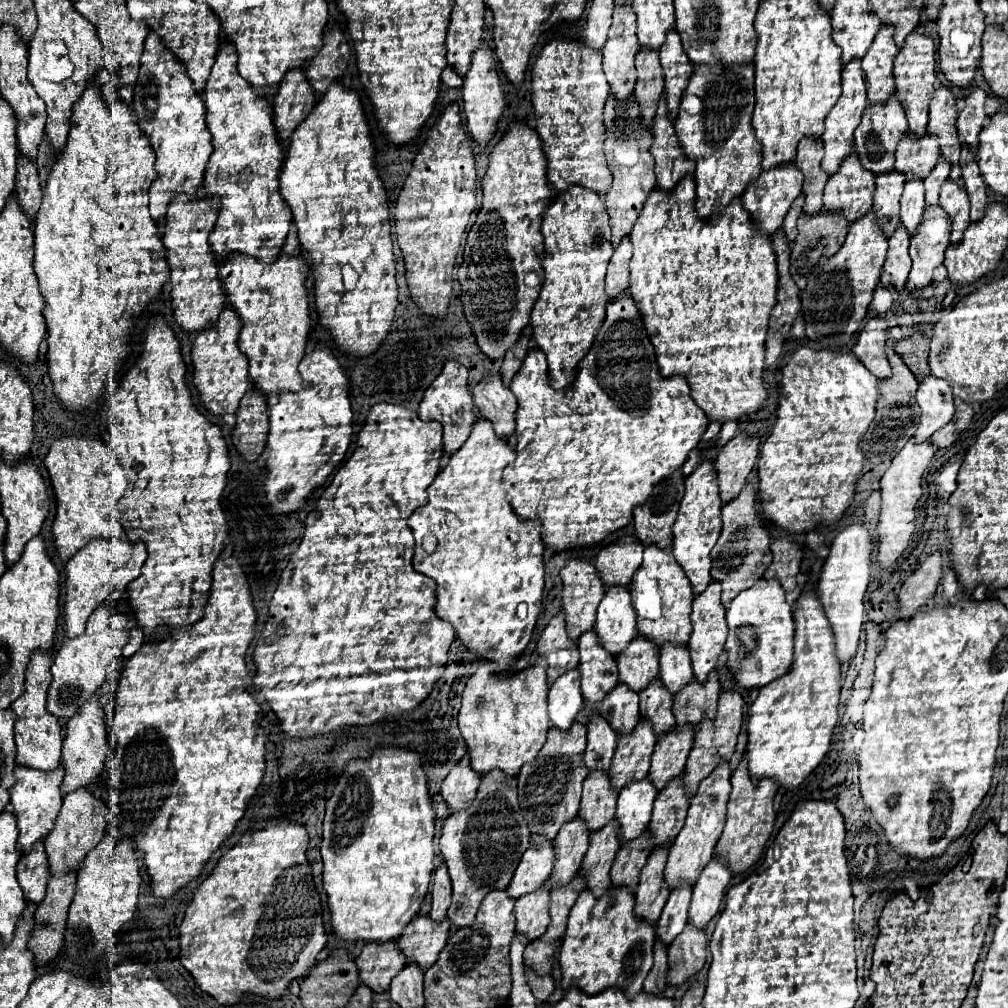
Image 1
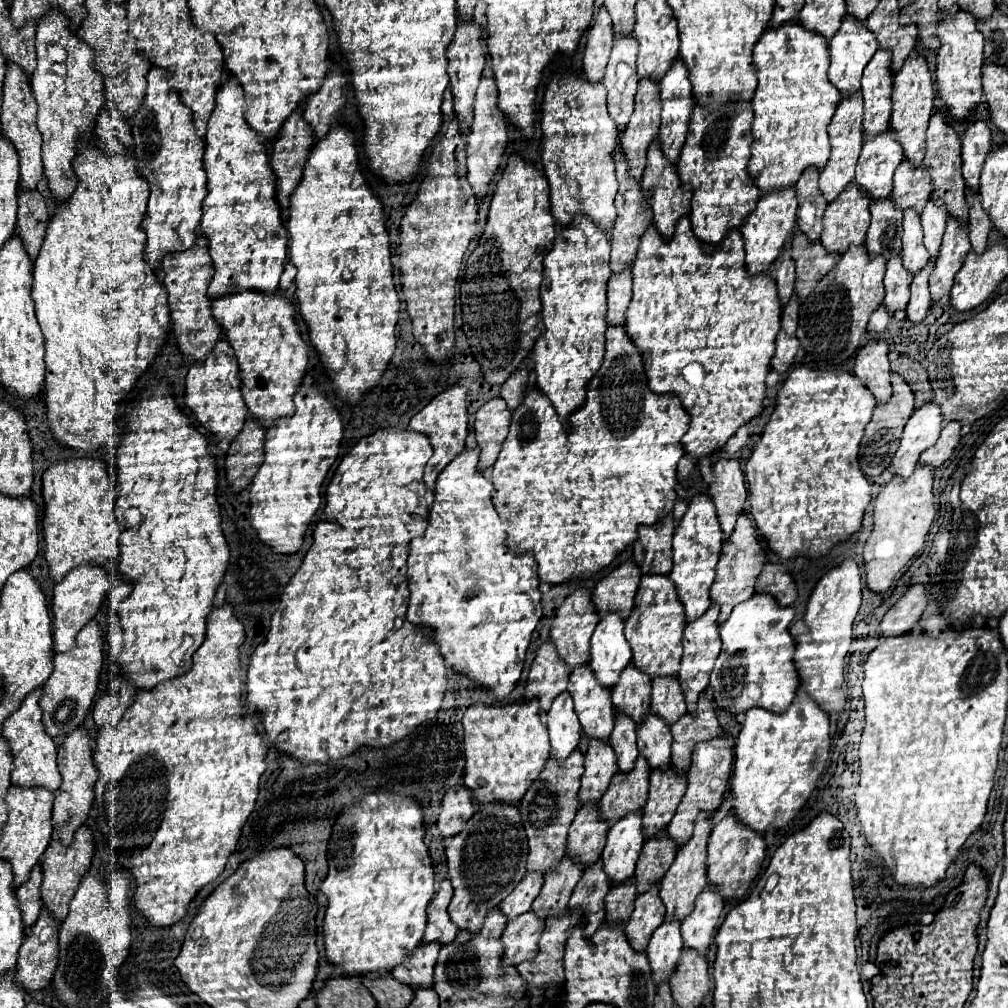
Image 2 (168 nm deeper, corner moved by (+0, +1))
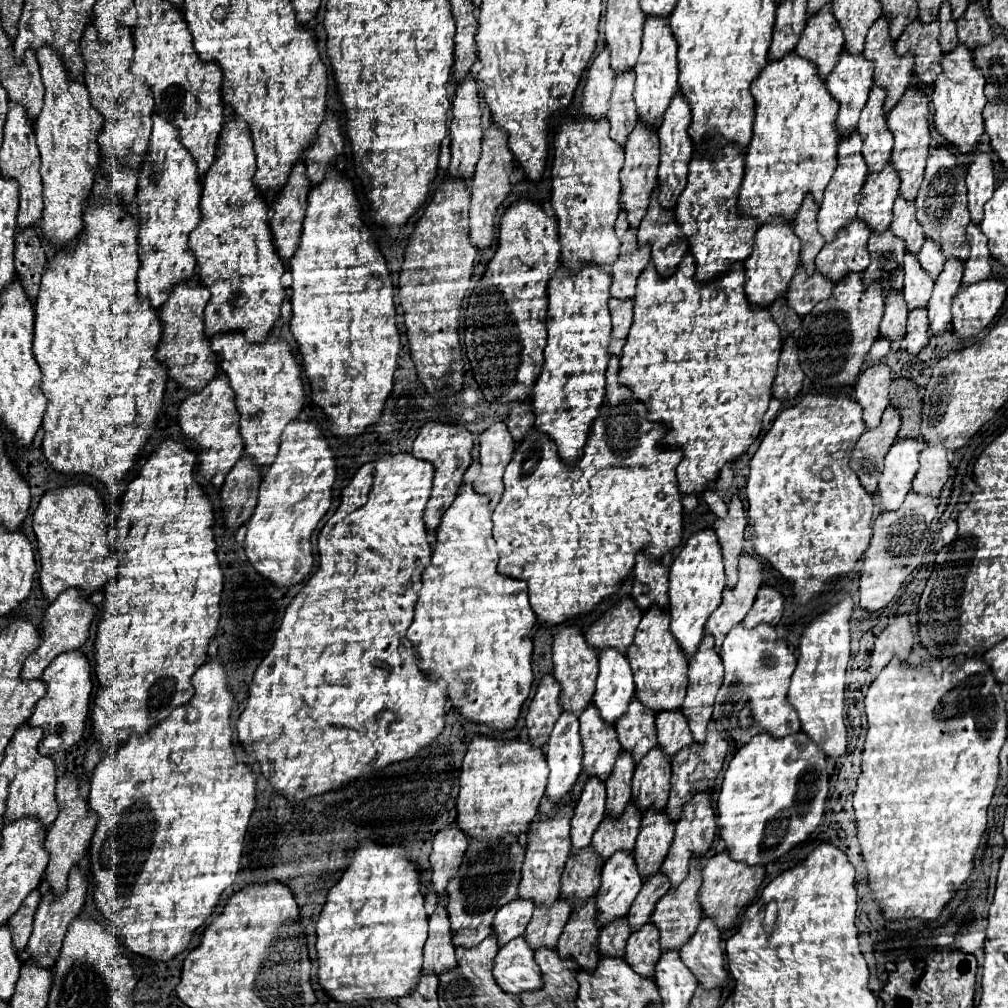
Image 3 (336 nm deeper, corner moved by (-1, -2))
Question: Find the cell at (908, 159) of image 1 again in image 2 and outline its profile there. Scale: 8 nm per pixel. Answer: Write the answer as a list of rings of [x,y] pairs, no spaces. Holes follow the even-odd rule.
[[[902,160],[894,172],[892,200],[896,202],[896,206],[902,210],[914,206],[918,212],[922,212],[930,194],[932,184],[928,178],[928,170],[924,170],[924,166],[912,166],[912,162]]]

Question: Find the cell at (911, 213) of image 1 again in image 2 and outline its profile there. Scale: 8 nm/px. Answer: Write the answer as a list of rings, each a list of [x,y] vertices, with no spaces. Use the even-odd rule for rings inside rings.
[[[906,210],[902,220],[902,258],[908,272],[916,274],[930,258],[922,244],[922,224],[916,210]]]

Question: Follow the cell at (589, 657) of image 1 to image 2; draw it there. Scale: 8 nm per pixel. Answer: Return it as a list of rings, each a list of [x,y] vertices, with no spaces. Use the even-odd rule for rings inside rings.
[[[588,664],[576,666],[572,670],[568,692],[574,698],[574,710],[584,732],[590,738],[608,740],[614,726],[614,706],[610,700],[610,690],[600,686]]]

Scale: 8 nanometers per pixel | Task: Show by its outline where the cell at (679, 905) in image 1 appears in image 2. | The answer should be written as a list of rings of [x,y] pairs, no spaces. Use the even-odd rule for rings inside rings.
[[[680,920],[662,922],[650,938],[646,956],[650,960],[652,974],[654,974],[656,982],[662,982],[662,980],[666,982],[678,964],[680,950],[684,946],[680,926],[682,926]]]

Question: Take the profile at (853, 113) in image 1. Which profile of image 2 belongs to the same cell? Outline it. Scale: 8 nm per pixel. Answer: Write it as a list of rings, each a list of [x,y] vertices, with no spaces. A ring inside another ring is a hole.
[[[858,90],[858,92],[854,92],[850,96],[844,96],[840,100],[832,122],[828,124],[832,154],[830,154],[830,160],[828,160],[828,164],[824,166],[824,170],[820,174],[820,190],[822,190],[822,194],[824,194],[824,198],[828,202],[836,200],[836,196],[854,178],[854,166],[856,166],[856,160],[858,160],[858,154],[860,154],[860,146],[862,146],[862,140],[864,140],[864,128],[862,128],[862,114],[864,112],[862,110],[864,110],[864,102],[862,102],[862,94]]]

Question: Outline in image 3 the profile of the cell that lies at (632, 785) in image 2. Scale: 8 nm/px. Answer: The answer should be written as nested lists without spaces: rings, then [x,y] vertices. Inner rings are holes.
[[[629,803],[625,813],[617,819],[611,815],[605,815],[603,823],[599,825],[599,829],[593,835],[595,853],[603,861],[607,861],[617,851],[631,853],[639,827],[641,827],[641,813],[633,803]]]

